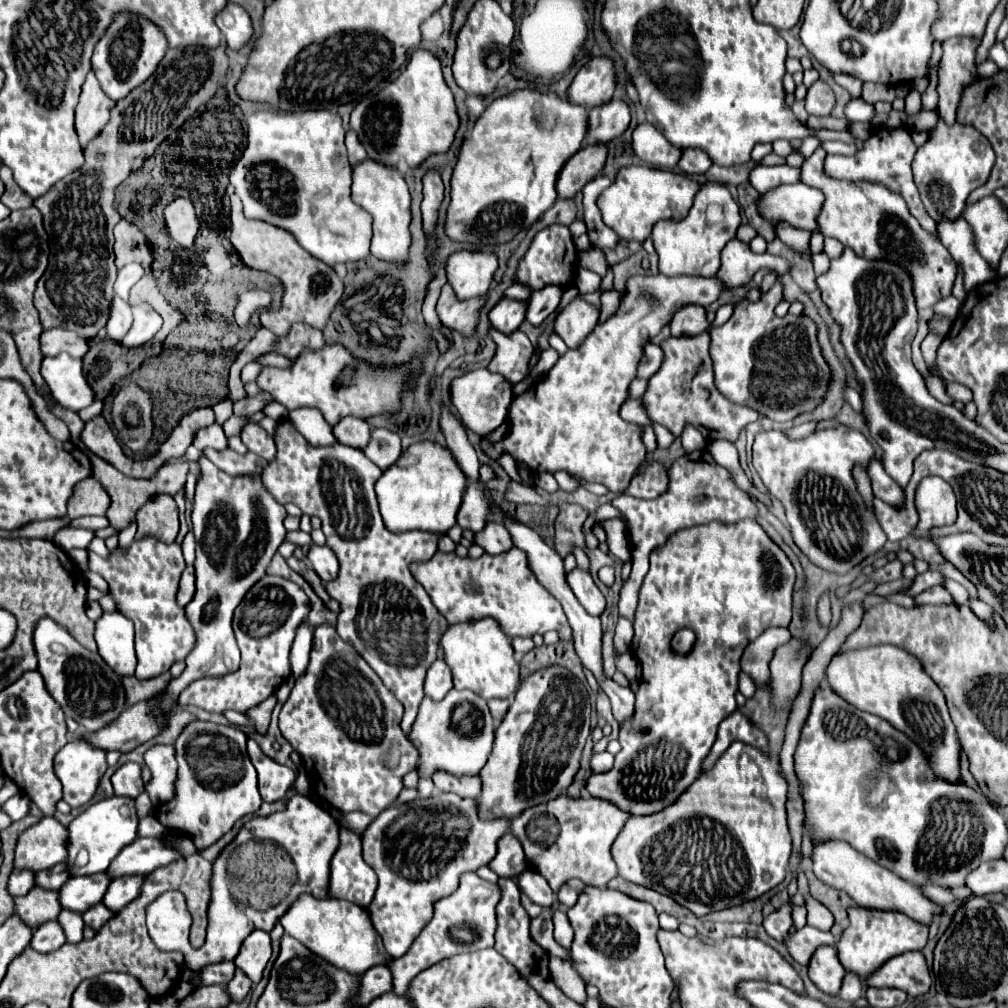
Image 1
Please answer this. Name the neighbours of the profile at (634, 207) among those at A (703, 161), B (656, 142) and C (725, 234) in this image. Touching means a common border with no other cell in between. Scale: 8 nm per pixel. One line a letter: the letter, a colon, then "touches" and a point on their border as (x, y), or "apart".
A: touches (681, 172)
B: touches (658, 167)
C: touches (680, 219)

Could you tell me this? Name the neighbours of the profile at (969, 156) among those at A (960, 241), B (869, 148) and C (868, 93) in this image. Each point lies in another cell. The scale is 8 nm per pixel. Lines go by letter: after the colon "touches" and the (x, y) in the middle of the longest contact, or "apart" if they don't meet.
A: touches (950, 220)
B: touches (918, 191)
C: apart

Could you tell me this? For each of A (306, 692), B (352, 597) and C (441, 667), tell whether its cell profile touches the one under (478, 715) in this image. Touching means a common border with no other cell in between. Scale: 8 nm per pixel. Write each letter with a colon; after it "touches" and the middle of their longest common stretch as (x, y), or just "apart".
A: touches (417, 750)
B: touches (416, 715)
C: touches (441, 698)

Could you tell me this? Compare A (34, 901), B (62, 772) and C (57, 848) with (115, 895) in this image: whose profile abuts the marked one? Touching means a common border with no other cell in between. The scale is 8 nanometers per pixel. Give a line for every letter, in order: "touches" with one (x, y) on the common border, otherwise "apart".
A: apart
B: apart
C: apart

